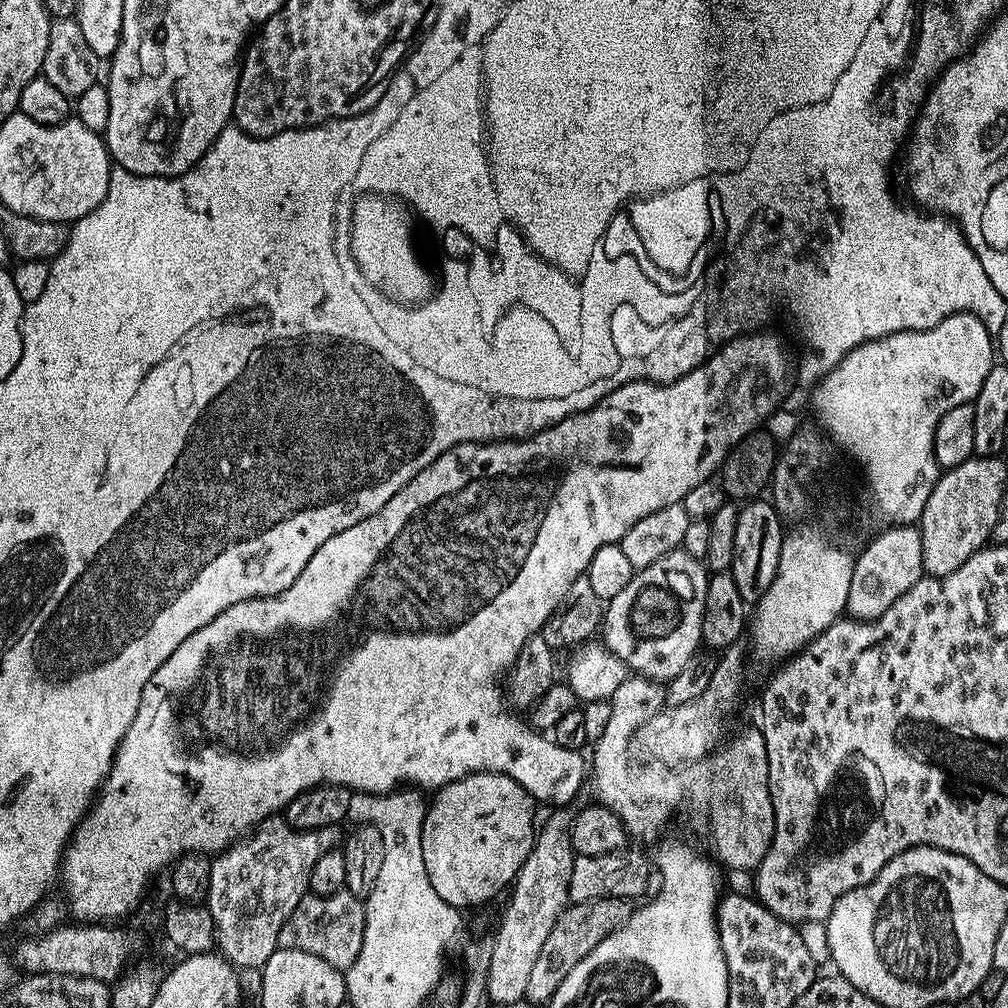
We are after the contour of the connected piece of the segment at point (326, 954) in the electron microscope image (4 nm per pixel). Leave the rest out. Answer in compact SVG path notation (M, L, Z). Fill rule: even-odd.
M347 890L329 896L304 896L294 914L282 926L280 947L290 950L302 950L302 954L314 954L330 966L347 970L354 966L362 950L362 936L366 930L366 910L361 897L350 894Z

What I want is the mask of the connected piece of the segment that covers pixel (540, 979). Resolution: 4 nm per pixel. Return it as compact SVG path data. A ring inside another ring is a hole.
M602 898L581 904L569 903L558 922L554 922L554 930L550 930L546 943L534 961L530 979L526 981L524 999L529 1000L534 1006L547 1005L566 974L569 974L578 962L582 962L582 958L586 958L586 954L590 954L604 938L622 927L630 919L633 911L633 901L622 898Z

